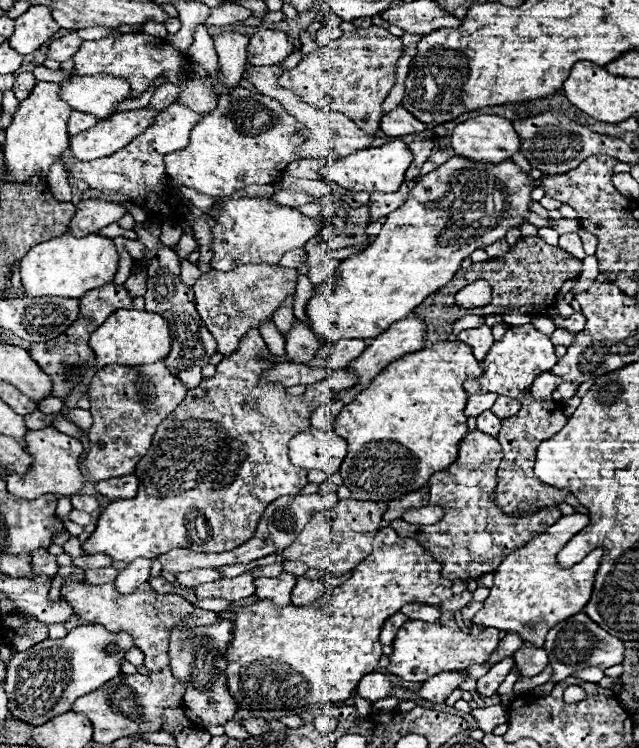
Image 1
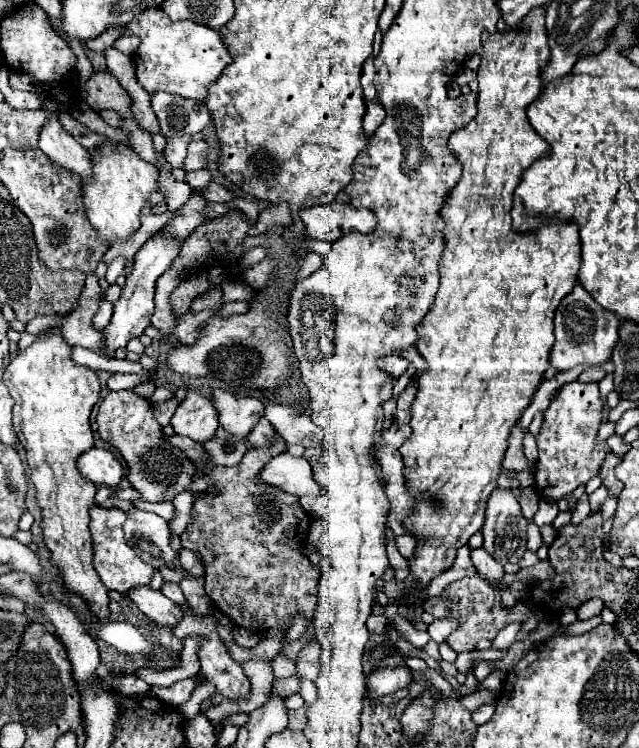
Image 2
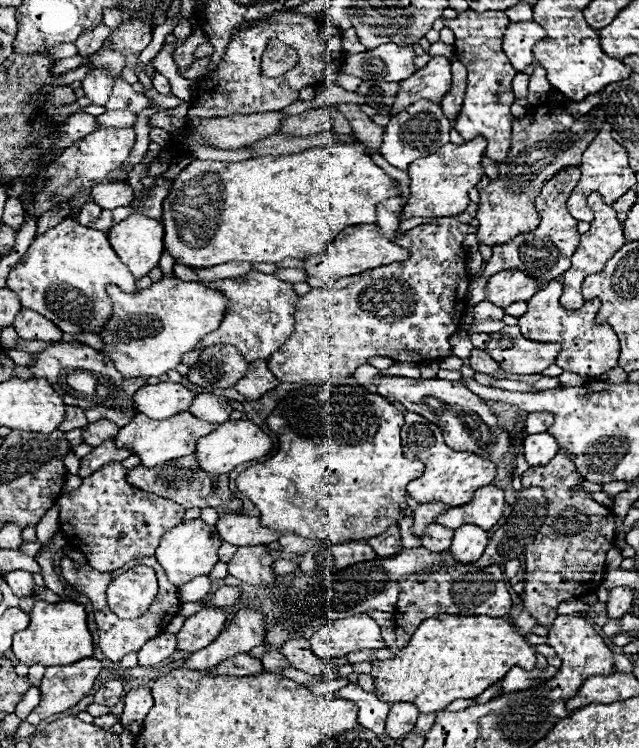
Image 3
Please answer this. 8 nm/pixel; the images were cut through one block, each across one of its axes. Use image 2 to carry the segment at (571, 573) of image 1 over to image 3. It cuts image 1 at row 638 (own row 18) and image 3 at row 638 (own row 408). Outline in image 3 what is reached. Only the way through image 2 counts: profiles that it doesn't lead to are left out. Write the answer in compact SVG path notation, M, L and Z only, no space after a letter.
M436 614L424 620L410 642L390 660L374 660L372 662L372 678L376 696L382 702L414 702L420 714L440 712L448 704L458 698L476 698L488 686L502 680L512 666L520 666L524 670L532 670L536 664L536 650L528 646L526 638L518 632L516 626L508 624L504 618L490 618L490 616L450 616L450 614Z

